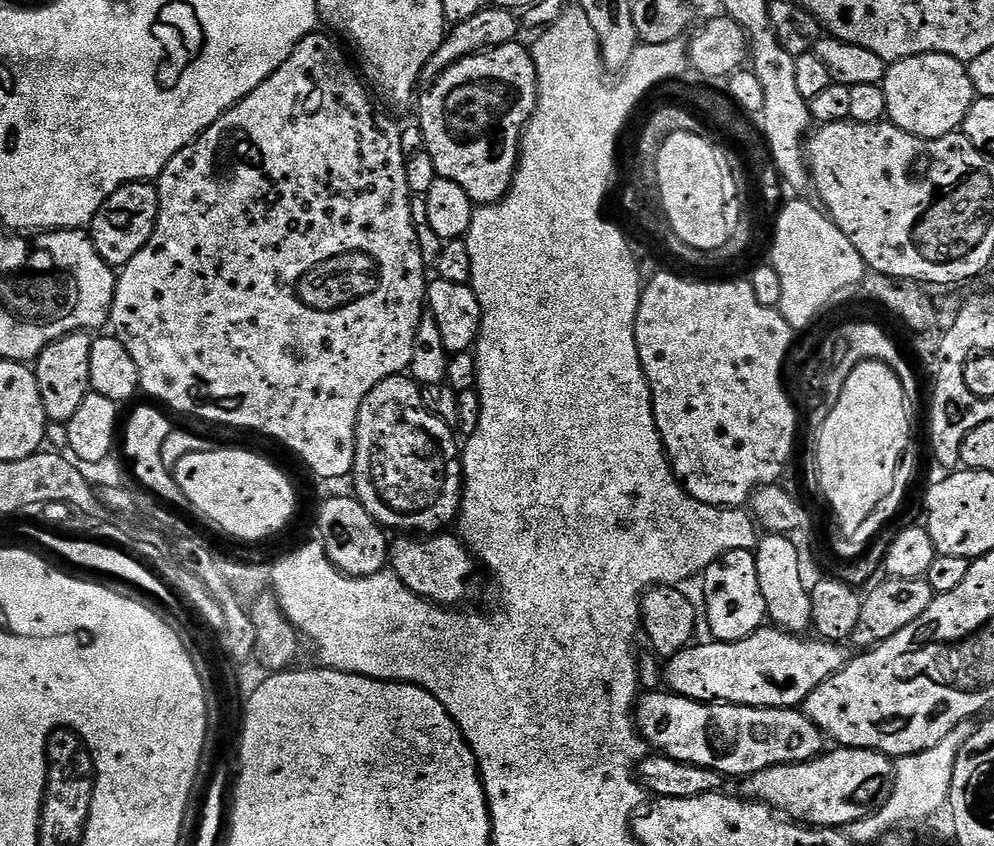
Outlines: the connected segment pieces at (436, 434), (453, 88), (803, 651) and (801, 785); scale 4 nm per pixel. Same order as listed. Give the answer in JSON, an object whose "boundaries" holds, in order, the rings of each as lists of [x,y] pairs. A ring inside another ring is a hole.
{"boundaries":[[[[401,374],[386,378],[378,386],[374,386],[374,390],[362,402],[360,407],[360,417],[356,420],[356,457],[354,458],[354,466],[352,467],[351,483],[356,483],[354,495],[357,500],[362,502],[362,506],[366,506],[366,510],[370,510],[370,514],[385,529],[401,528],[399,531],[404,534],[436,534],[444,528],[448,523],[455,521],[460,515],[460,498],[464,487],[464,477],[462,475],[462,452],[458,447],[458,440],[452,437],[453,429],[446,422],[439,419],[431,410],[427,409],[423,404],[423,394],[421,385],[407,375]]],[[[520,42],[503,44],[497,48],[489,48],[487,52],[478,52],[475,56],[467,56],[466,59],[458,61],[457,64],[451,64],[440,77],[431,81],[428,93],[420,100],[420,132],[424,135],[423,151],[434,158],[434,170],[437,177],[441,180],[458,182],[462,190],[472,199],[473,205],[483,206],[486,204],[497,204],[499,200],[512,189],[512,179],[516,173],[516,166],[520,158],[520,141],[522,139],[522,130],[527,128],[528,121],[532,119],[536,103],[538,102],[538,74],[536,73],[536,63],[532,57],[531,51],[527,47],[523,48]]],[[[765,626],[754,634],[734,642],[693,643],[671,657],[663,665],[663,679],[667,687],[680,696],[691,700],[701,700],[704,704],[741,704],[755,708],[795,708],[799,709],[804,700],[826,678],[838,674],[848,663],[850,652],[847,647],[836,642],[819,638],[804,640],[803,635],[793,634],[775,626]]],[[[836,746],[831,750],[801,764],[774,766],[747,777],[743,781],[743,795],[769,804],[793,822],[813,828],[840,830],[862,818],[873,816],[894,790],[895,763],[875,748]]]]}

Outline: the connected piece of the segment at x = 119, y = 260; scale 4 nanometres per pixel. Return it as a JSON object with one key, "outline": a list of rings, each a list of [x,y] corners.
{"outline":[[[141,182],[123,184],[114,194],[106,198],[102,210],[98,210],[90,225],[92,243],[96,245],[102,259],[113,266],[123,266],[146,246],[146,242],[154,234],[154,226],[160,213],[160,189],[155,183]]]}

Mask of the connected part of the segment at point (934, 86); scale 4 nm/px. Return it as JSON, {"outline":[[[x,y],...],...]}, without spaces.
{"outline":[[[937,52],[889,63],[882,87],[886,94],[887,119],[923,140],[942,138],[957,131],[963,125],[972,101],[977,99],[965,61]]]}

